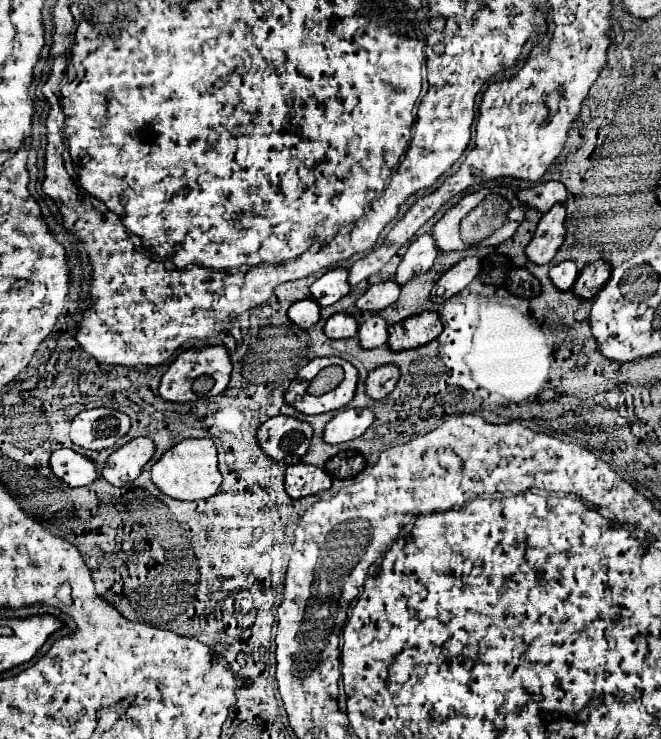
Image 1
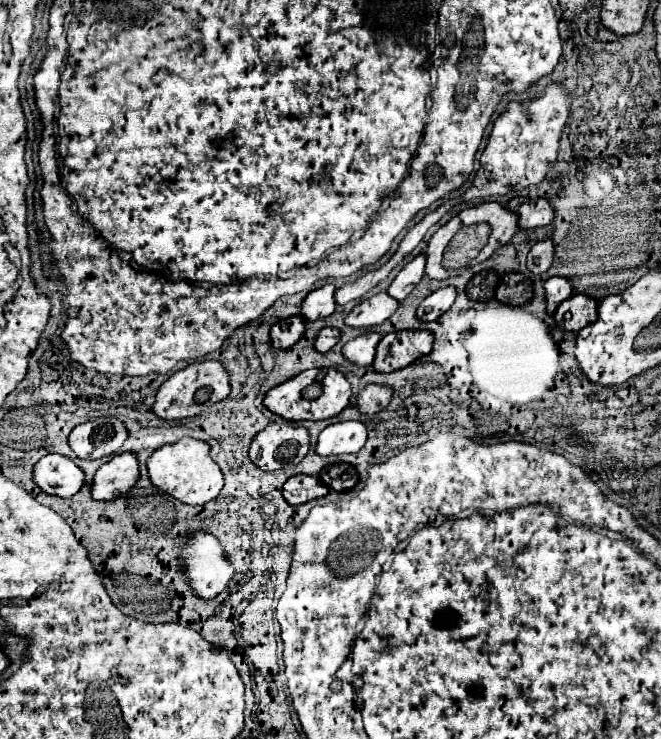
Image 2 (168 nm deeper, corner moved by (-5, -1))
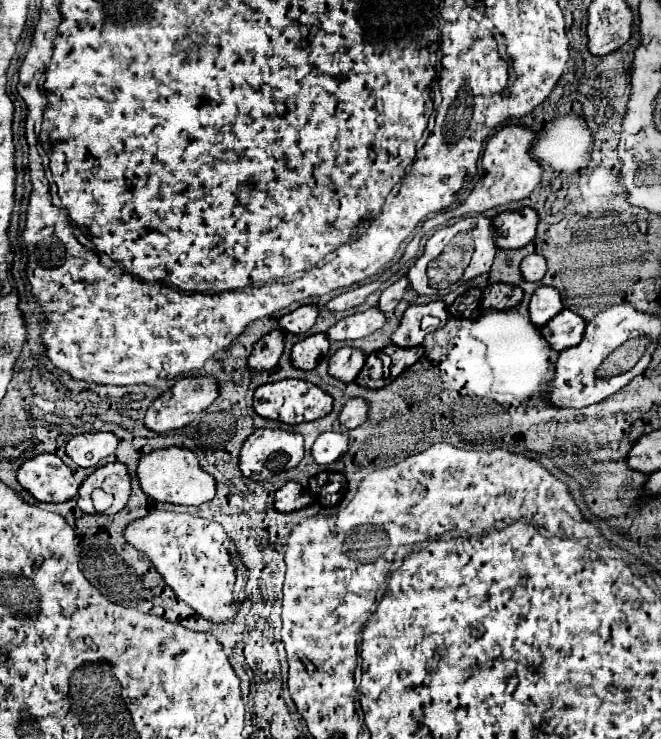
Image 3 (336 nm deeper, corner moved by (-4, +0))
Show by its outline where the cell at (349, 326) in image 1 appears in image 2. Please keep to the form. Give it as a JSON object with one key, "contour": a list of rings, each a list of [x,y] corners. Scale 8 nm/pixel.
{"contour":[[[323,328],[315,338],[315,350],[321,354],[329,352],[337,344],[339,336],[341,336],[341,332],[337,328]]]}

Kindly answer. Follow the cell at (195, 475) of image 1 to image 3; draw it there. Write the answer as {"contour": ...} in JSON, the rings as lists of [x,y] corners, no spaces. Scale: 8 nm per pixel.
{"contour":[[[164,447],[164,449],[154,449],[146,455],[140,457],[138,465],[138,479],[140,487],[146,495],[150,495],[156,501],[164,503],[176,503],[176,505],[202,505],[214,499],[216,495],[216,481],[210,473],[206,473],[194,451],[186,447]]]}

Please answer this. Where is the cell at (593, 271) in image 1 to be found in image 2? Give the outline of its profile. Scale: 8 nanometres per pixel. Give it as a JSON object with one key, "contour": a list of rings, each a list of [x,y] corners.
{"contour":[[[573,294],[553,314],[557,326],[565,332],[579,332],[597,318],[597,302],[587,294]]]}

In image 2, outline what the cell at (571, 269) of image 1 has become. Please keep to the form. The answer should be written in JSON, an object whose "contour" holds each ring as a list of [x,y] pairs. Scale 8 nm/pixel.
{"contour":[[[553,276],[545,282],[545,304],[547,304],[547,312],[553,314],[555,308],[567,300],[569,296],[573,294],[573,286],[571,286],[571,280],[565,280],[565,278],[559,278],[559,276]]]}

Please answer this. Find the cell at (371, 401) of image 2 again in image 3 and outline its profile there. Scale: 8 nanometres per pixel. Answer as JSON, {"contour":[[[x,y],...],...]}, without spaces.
{"contour":[[[352,397],[346,401],[342,413],[340,413],[340,421],[342,425],[346,425],[348,429],[356,429],[358,425],[362,425],[368,419],[368,401],[362,397]]]}

